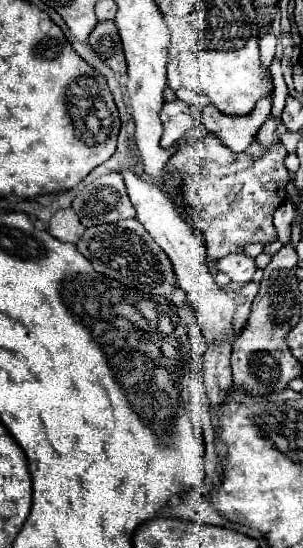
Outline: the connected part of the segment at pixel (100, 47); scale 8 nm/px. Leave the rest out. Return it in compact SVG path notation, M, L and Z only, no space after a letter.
M112 20L98 22L96 28L90 32L88 44L100 56L100 60L104 64L108 64L114 72L126 74L126 60L124 60L124 52L122 52L120 34Z

